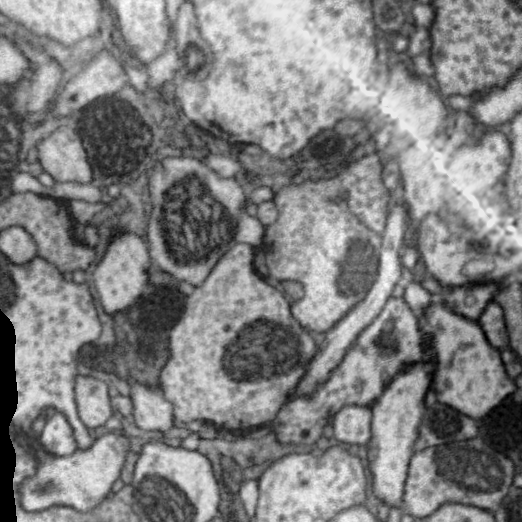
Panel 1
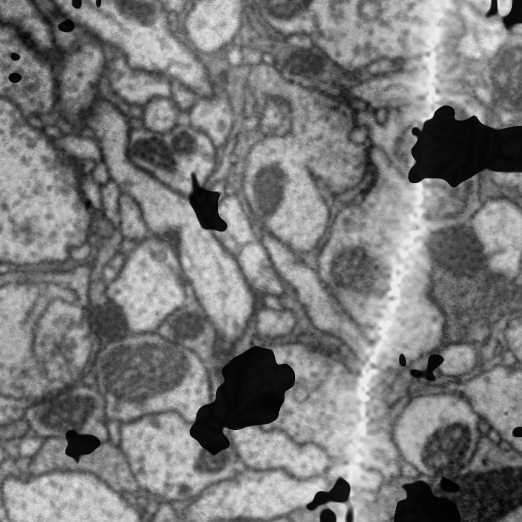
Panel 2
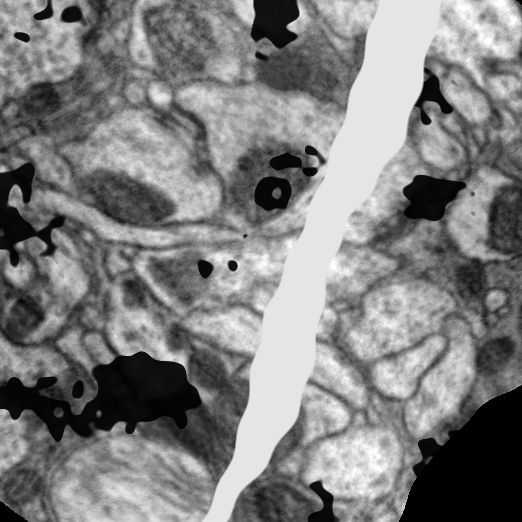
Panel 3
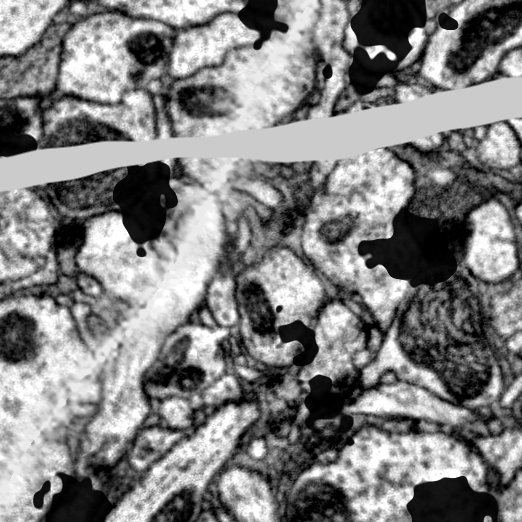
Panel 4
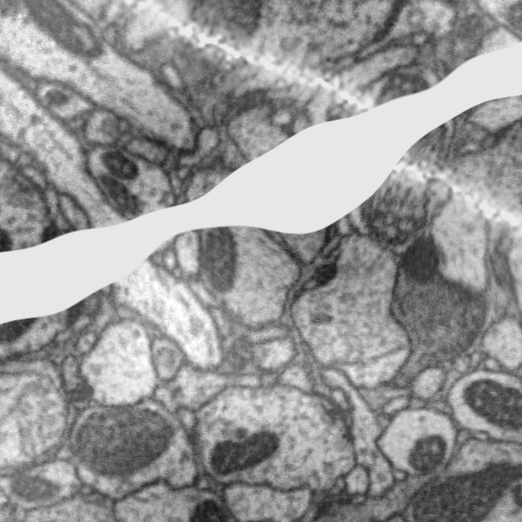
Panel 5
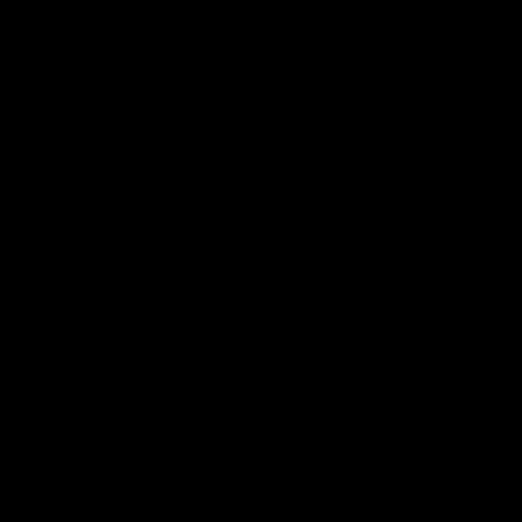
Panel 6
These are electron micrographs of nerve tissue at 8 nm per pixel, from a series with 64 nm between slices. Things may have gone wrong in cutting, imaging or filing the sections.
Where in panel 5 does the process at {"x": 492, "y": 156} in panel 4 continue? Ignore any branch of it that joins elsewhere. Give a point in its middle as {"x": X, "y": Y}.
{"x": 506, "y": 341}

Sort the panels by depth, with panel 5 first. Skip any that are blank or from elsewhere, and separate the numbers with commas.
5, 4, 2, 1, 3

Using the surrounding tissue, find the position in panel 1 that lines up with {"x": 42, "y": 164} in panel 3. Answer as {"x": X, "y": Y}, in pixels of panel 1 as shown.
{"x": 376, "y": 189}

